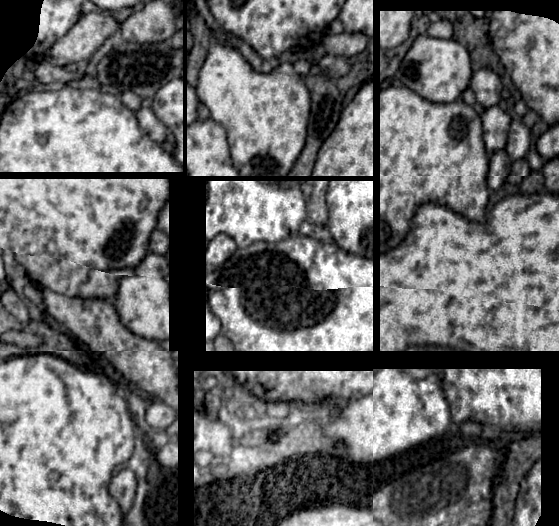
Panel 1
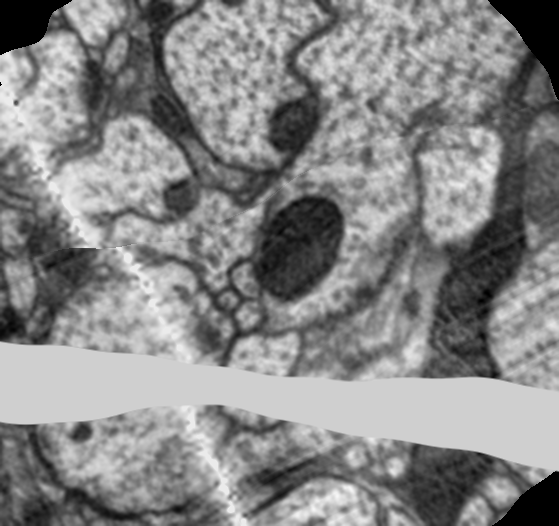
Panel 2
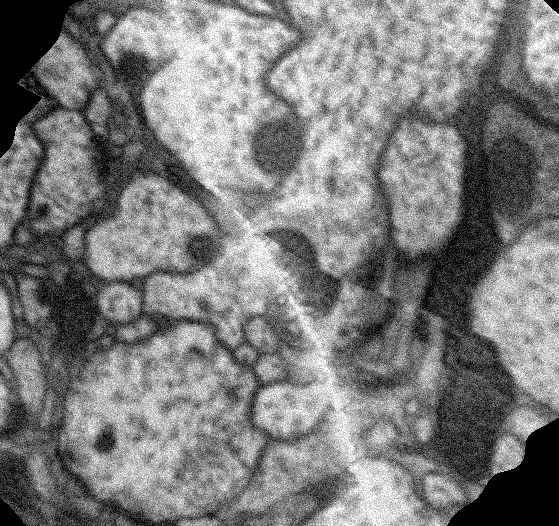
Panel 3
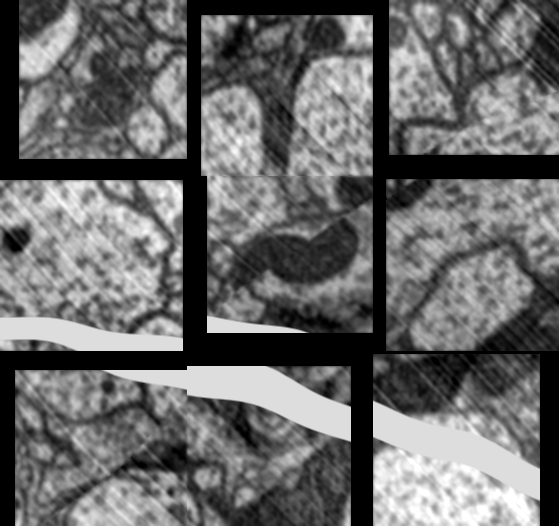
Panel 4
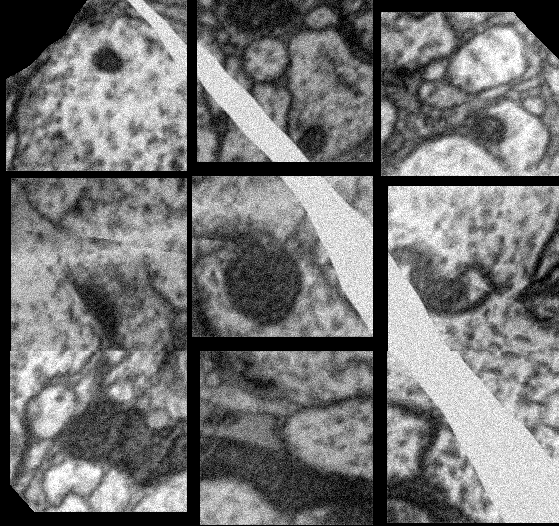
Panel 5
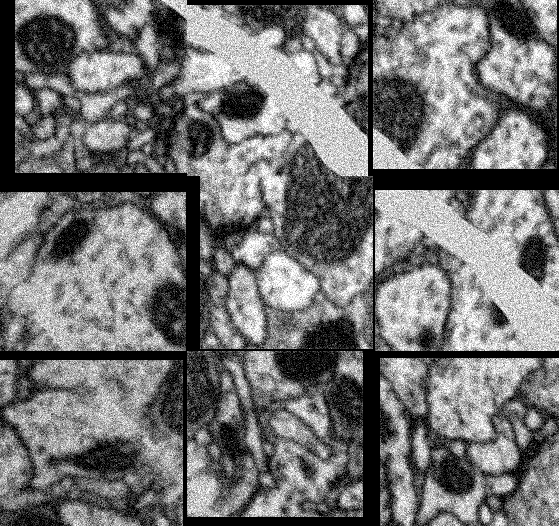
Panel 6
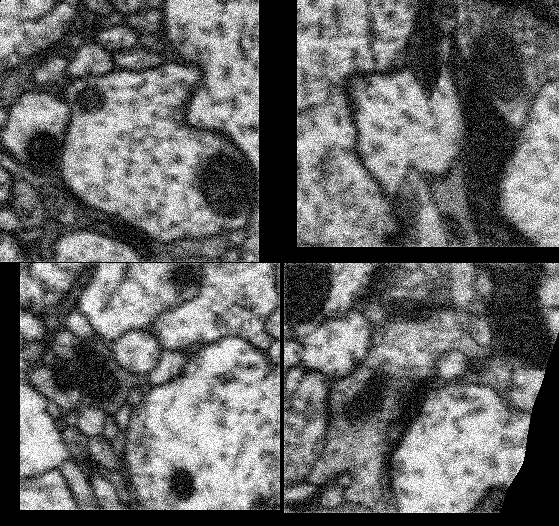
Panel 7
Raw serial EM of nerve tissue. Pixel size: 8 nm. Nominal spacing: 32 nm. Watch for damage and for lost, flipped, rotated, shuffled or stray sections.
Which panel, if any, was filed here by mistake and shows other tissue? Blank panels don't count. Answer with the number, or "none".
6

